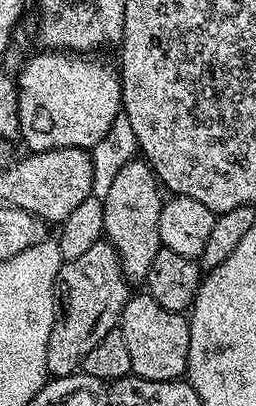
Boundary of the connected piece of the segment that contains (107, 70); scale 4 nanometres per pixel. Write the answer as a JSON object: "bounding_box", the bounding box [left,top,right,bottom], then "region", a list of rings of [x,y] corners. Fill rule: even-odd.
{"bounding_box":[17,50,123,154],"region":[[[47,50],[37,54],[32,59],[24,61],[21,69],[17,74],[17,85],[19,87],[19,133],[21,142],[24,142],[30,153],[40,154],[46,150],[56,150],[57,148],[81,148],[90,151],[93,146],[98,144],[101,139],[109,132],[110,126],[121,115],[123,108],[123,80],[120,71],[117,69],[114,61],[106,62],[103,58],[95,58],[99,56],[84,56],[79,52],[60,52],[57,50]]]}

